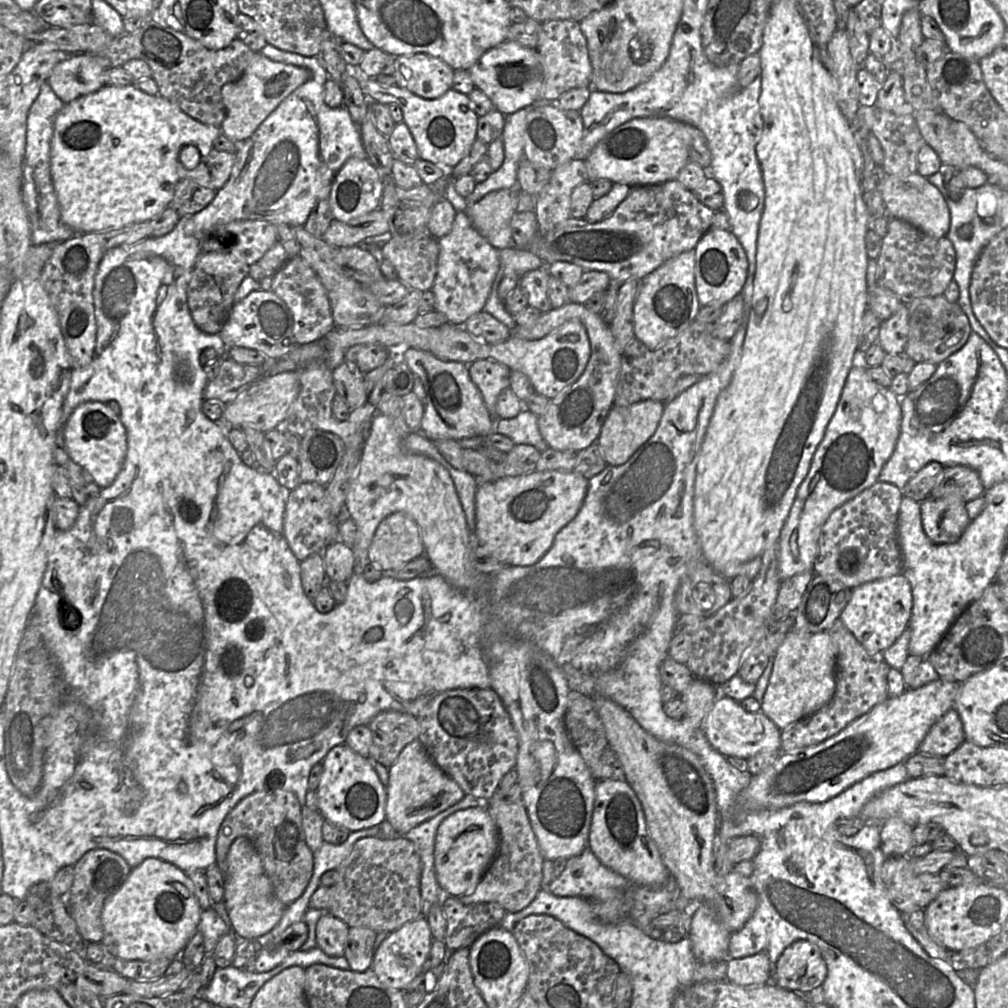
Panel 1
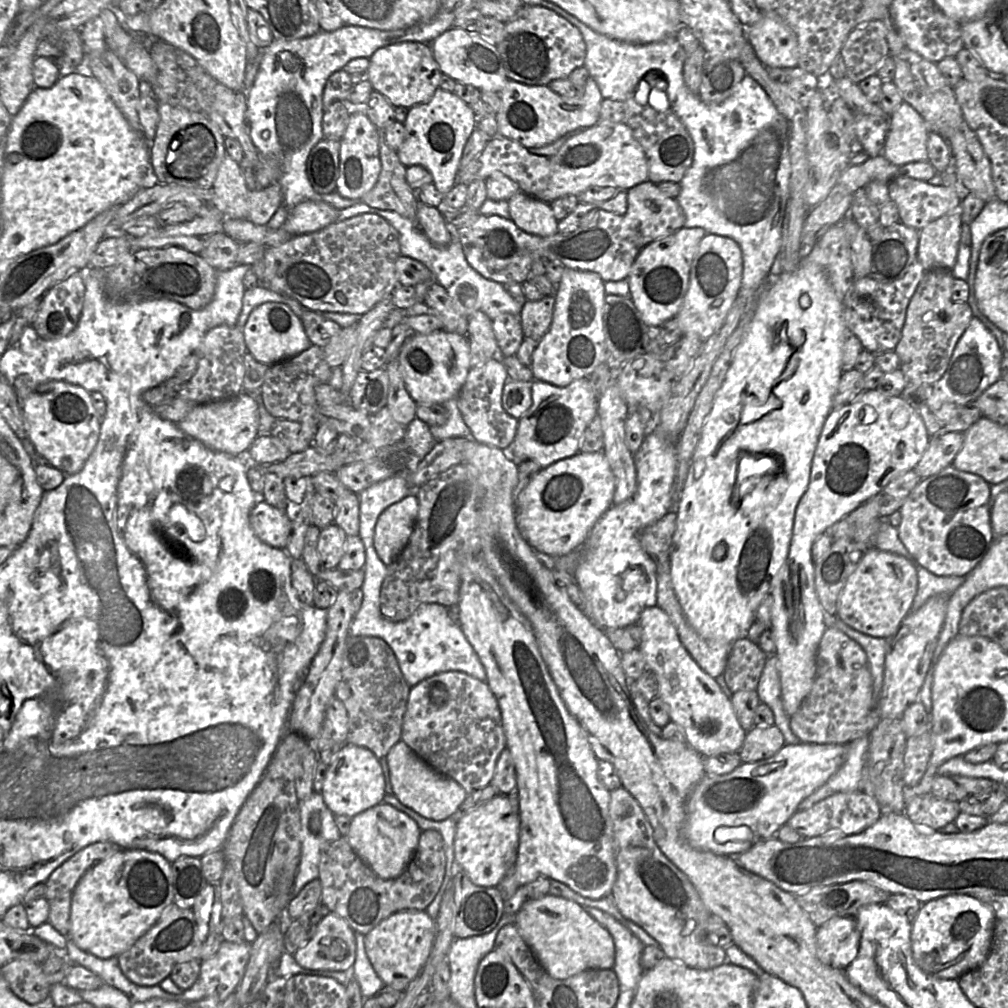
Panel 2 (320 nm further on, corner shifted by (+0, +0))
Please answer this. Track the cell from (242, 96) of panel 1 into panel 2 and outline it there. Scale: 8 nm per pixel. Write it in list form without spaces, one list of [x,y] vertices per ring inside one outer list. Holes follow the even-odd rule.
[[[438,87],[428,102],[409,108],[403,122],[405,140],[397,150],[399,160],[405,167],[420,165],[426,168],[436,189],[445,196],[457,183],[463,149],[476,123],[477,117],[470,105],[453,91]]]

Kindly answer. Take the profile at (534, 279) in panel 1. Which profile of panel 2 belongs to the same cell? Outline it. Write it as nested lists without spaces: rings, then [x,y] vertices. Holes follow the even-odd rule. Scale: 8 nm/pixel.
[[[544,296],[539,301],[527,300],[523,305],[520,320],[526,338],[539,341],[548,331],[554,313],[553,296]]]

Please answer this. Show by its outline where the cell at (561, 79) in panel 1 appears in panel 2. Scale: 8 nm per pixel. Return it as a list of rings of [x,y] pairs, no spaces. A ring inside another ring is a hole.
[[[524,5],[505,23],[503,40],[496,45],[508,79],[528,85],[548,85],[552,80],[566,78],[578,67],[584,66],[586,44],[579,29],[555,11],[540,5]]]

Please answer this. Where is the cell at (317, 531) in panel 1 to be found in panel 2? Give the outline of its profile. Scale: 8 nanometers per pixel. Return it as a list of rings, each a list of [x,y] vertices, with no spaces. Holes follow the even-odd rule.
[[[260,498],[251,510],[250,525],[261,541],[285,550],[292,532],[292,520],[286,511],[279,510]]]

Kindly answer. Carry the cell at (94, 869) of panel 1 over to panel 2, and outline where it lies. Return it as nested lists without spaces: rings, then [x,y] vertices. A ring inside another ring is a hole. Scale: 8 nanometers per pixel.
[[[96,842],[77,852],[49,876],[45,898],[49,903],[48,923],[68,936],[73,891],[81,877],[96,863],[122,850],[112,842]]]

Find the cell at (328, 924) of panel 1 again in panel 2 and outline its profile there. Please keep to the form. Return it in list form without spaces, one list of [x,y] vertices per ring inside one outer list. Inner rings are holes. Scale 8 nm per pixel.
[[[334,912],[324,916],[313,938],[294,954],[295,961],[311,970],[347,971],[356,958],[355,931]]]

